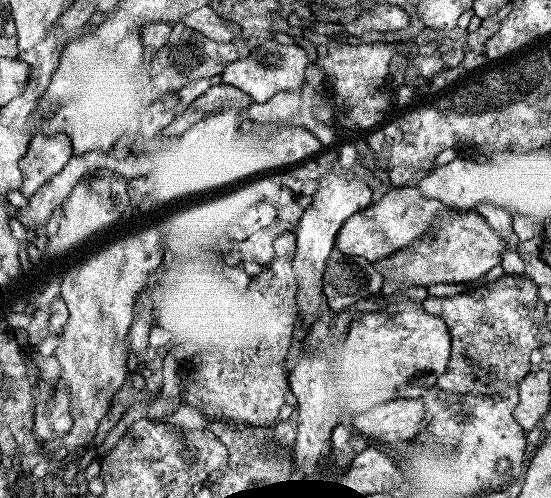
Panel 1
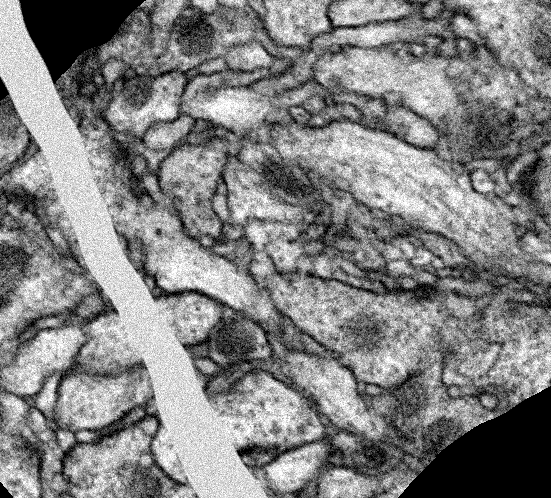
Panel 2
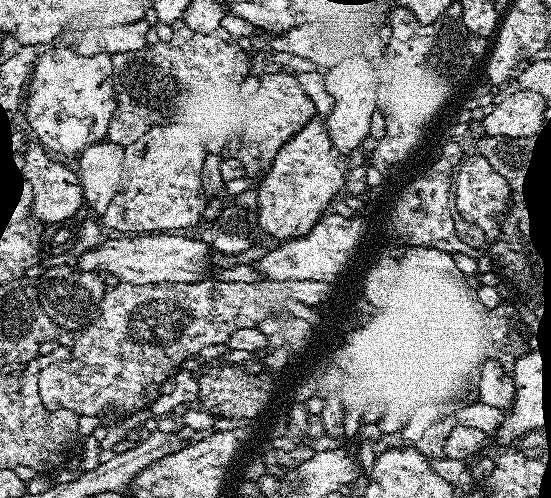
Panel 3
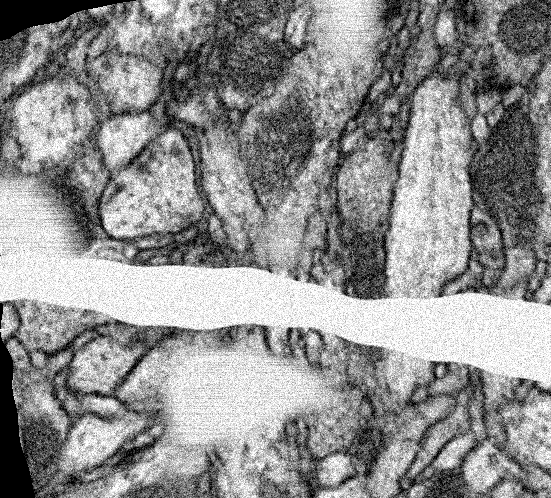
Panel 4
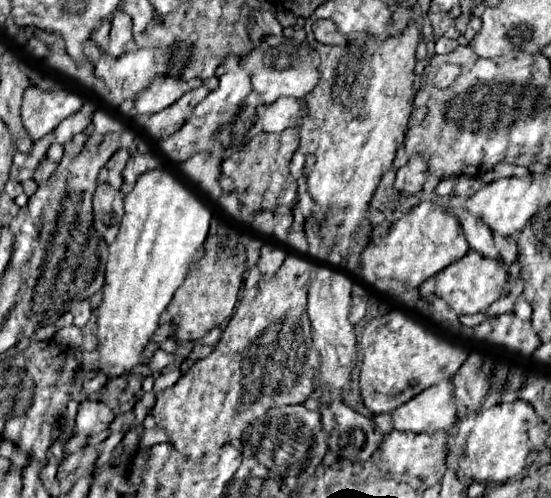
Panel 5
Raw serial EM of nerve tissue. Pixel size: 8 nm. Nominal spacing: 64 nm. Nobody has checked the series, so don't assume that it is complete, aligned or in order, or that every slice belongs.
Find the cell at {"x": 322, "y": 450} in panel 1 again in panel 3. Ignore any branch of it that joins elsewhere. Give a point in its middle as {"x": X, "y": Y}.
{"x": 139, "y": 260}

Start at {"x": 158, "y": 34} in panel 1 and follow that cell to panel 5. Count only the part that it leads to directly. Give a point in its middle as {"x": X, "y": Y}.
{"x": 141, "y": 11}

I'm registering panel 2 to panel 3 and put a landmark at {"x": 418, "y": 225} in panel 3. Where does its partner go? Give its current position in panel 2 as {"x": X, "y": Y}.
{"x": 100, "y": 151}

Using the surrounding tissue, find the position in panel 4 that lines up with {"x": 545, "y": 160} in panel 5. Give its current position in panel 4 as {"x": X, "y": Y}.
{"x": 66, "y": 497}

